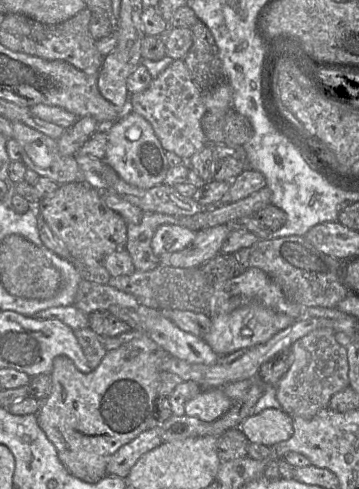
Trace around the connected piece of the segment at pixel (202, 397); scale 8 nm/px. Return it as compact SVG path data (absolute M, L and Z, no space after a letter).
M221 387L202 389L185 404L185 415L204 422L213 422L233 406Z

